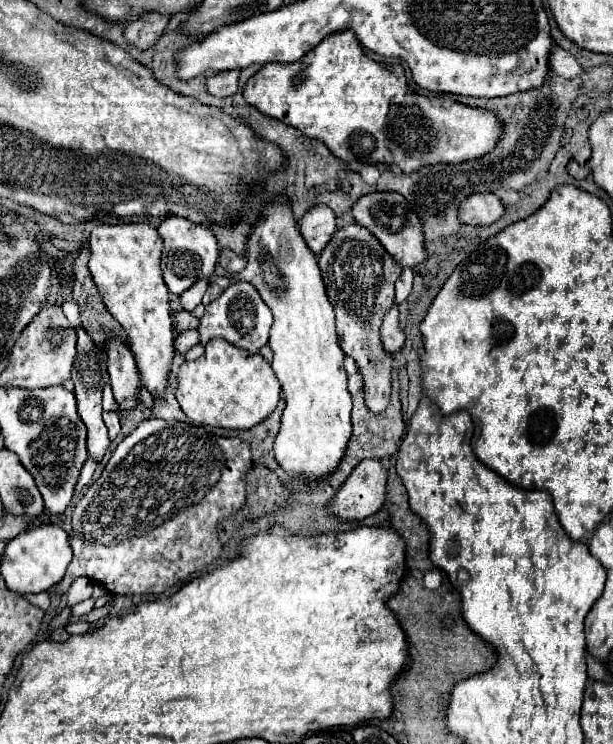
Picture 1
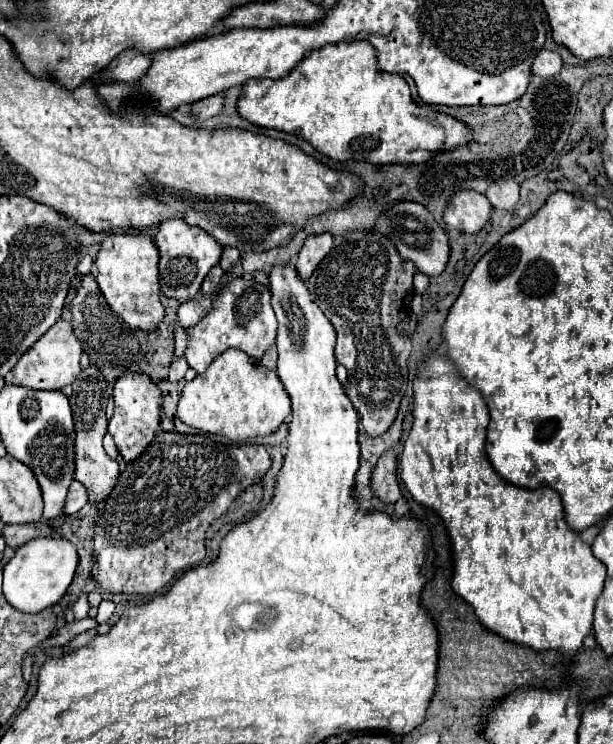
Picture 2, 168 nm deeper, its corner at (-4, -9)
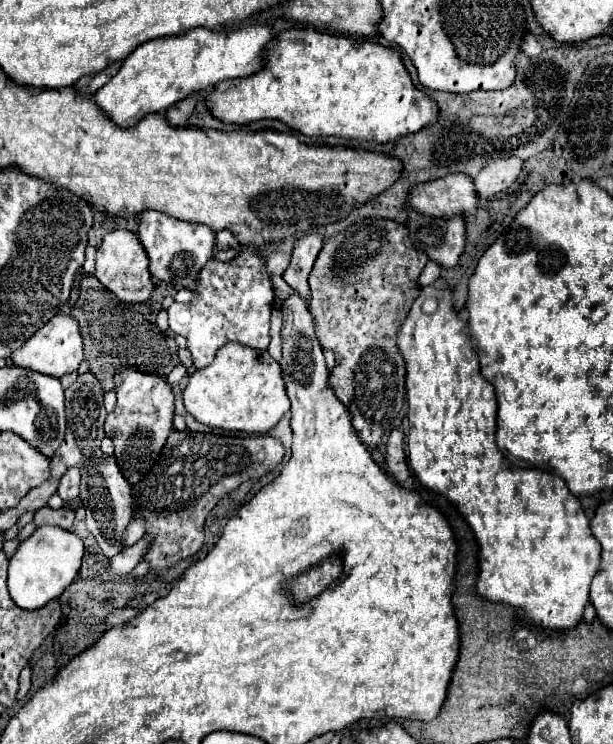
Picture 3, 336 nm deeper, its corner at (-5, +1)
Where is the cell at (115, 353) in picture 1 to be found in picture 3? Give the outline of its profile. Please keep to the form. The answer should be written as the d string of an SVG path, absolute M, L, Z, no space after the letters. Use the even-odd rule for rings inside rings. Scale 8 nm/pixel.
M122 368L122 372L114 374L114 392L118 404L106 416L104 432L114 442L114 458L120 472L130 484L138 484L158 462L162 448L174 430L174 392L164 378L132 368Z

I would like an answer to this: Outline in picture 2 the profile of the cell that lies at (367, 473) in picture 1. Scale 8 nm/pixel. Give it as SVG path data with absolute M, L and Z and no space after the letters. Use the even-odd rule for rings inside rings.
M393 450L381 454L373 474L371 474L371 492L383 504L395 504L401 498L399 482L397 482L397 456Z

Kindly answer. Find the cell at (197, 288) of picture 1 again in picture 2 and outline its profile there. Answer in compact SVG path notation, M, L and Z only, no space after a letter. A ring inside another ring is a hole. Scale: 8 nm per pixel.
M215 266L215 268L205 276L203 286L201 286L199 292L201 292L203 296L209 296L209 294L217 292L217 288L219 288L219 284L221 284L221 276L223 276L223 270L221 270L219 266Z

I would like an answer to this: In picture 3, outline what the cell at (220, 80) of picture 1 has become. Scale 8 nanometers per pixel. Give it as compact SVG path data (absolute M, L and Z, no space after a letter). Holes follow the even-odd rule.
M186 98L186 100L180 100L178 104L174 104L172 108L168 108L164 116L170 126L184 126L188 116L192 114L194 106L196 106L196 98Z

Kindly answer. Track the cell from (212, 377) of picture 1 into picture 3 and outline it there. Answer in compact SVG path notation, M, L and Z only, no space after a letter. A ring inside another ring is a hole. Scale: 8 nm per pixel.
M226 344L210 366L196 370L184 390L186 410L202 424L222 430L264 434L290 410L280 364L266 352L244 344Z

